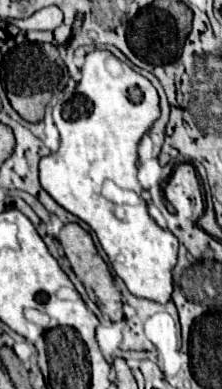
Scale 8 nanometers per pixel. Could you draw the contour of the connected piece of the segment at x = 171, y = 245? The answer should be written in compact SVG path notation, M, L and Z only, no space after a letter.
M91 51L85 57L81 75L83 77L77 83L75 95L63 105L53 107L55 113L53 121L61 133L61 147L57 153L41 159L39 163L41 187L61 207L83 219L97 233L97 239L103 251L107 253L109 263L135 297L167 303L173 293L171 271L177 261L177 237L171 231L161 229L149 217L147 205L141 197L141 185L137 183L137 143L149 131L153 121L159 117L159 95L143 75L133 71L129 65L119 61L109 51Z

